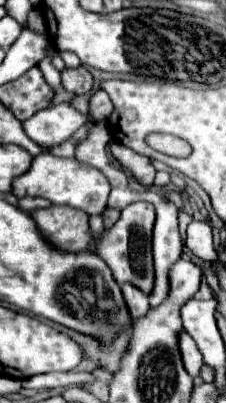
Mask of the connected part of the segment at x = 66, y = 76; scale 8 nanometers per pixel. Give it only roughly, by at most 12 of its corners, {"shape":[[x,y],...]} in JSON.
{"shape":[[86,67],[64,69],[62,87],[72,95],[92,91],[94,77]]}

